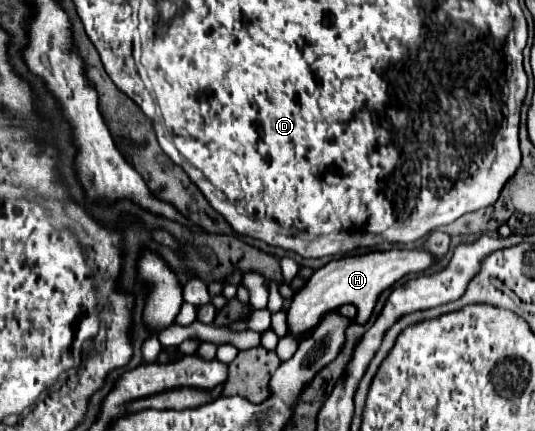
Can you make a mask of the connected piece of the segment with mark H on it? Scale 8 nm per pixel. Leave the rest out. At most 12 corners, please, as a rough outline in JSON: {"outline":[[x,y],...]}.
{"outline":[[425,250],[331,260],[293,296],[301,336],[343,304],[365,324],[383,290],[427,270]]}

